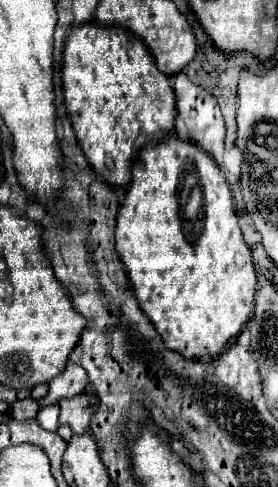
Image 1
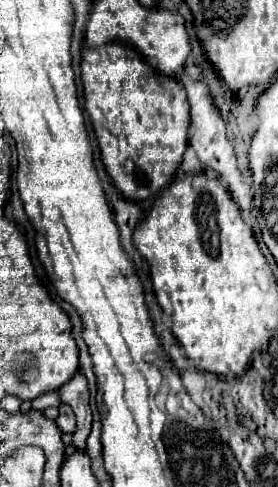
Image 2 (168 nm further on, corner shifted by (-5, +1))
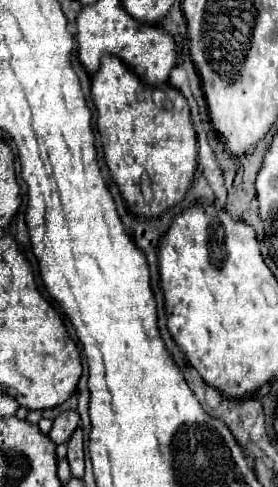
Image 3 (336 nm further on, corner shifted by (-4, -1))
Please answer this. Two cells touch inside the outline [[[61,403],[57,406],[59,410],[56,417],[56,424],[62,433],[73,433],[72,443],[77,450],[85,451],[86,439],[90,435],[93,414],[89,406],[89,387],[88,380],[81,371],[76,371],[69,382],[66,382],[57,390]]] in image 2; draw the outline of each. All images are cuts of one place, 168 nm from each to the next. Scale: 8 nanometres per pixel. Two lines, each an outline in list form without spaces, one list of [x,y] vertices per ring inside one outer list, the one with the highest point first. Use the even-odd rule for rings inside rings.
[[[76,371],[69,382],[57,390],[61,403],[69,404],[74,411],[77,428],[72,443],[77,450],[85,451],[86,439],[90,435],[93,414],[89,406],[88,380],[81,371]]]
[[[59,403],[57,410],[59,410],[59,414],[55,421],[58,429],[62,433],[73,433],[77,428],[77,420],[70,405]]]

